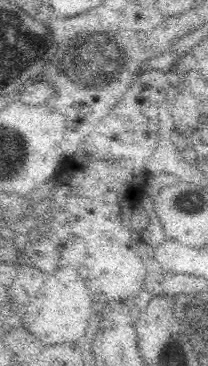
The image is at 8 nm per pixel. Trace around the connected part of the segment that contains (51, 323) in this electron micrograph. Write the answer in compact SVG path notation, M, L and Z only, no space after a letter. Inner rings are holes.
M74 267L68 269L68 275L52 275L40 293L26 305L24 311L24 325L30 333L34 333L46 345L50 343L66 343L82 337L88 325L88 303L90 303L90 289L84 285L84 279L78 275ZM84 311L86 313L80 313Z

